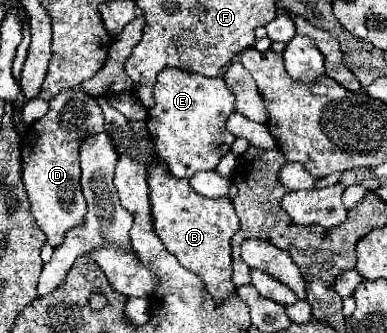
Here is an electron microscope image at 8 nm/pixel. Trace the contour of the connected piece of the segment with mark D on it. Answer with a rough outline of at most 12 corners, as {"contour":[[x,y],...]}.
{"contour":[[79,88],[23,134],[31,214],[57,248],[83,224],[79,146],[105,130]]}

